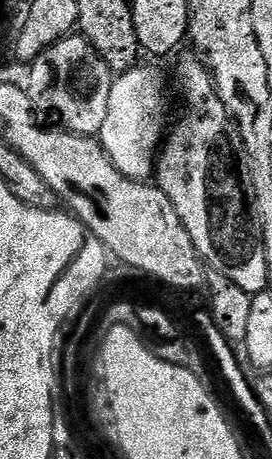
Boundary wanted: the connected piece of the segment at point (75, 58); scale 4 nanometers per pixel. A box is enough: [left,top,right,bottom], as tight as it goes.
[28,34,114,137]

